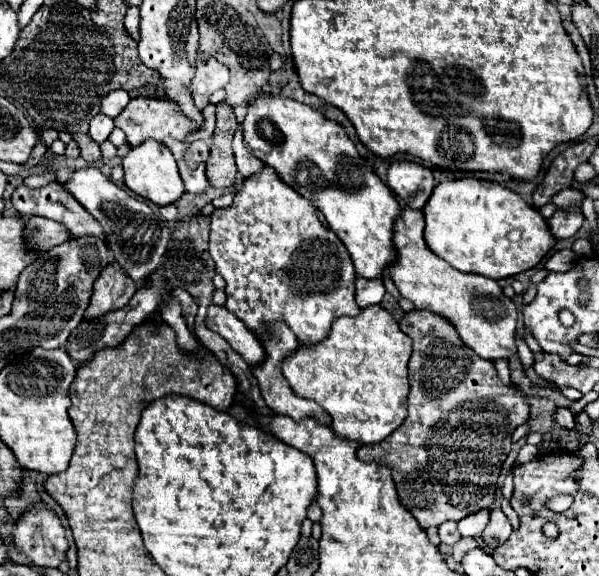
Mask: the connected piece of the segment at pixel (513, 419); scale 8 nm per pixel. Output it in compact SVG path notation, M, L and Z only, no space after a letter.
M413 310L399 326L413 340L413 354L409 360L409 414L383 442L359 448L357 458L361 462L385 464L393 472L401 504L415 516L419 526L427 530L431 526L441 526L447 520L459 522L461 518L485 508L491 510L501 466L511 452L511 436L515 428L529 418L529 402L521 390L507 388L499 380L493 362L479 358L471 348L467 348L455 328L439 314Z

